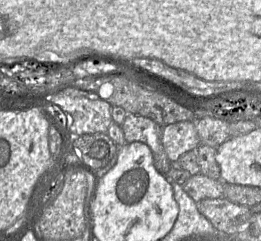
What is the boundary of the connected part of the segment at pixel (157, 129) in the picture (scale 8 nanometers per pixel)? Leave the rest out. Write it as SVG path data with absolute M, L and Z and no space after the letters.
M127 114L121 128L127 143L141 142L149 147L158 172L165 175L170 170L171 162L161 142L161 126L149 118Z

